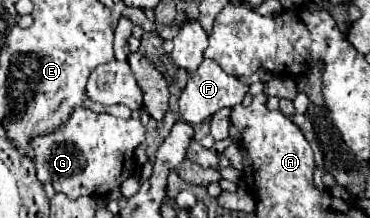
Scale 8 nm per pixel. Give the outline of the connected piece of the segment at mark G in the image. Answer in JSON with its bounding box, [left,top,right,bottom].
[32,108,144,200]

